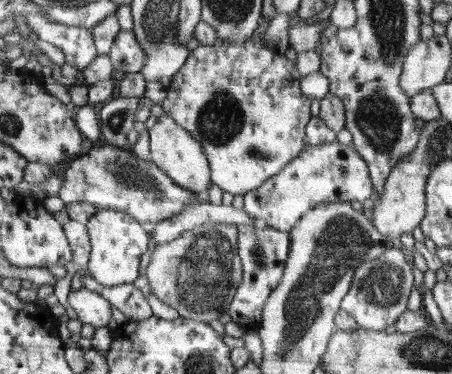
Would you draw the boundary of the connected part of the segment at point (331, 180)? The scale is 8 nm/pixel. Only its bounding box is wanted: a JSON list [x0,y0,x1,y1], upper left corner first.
[243,140,371,233]

